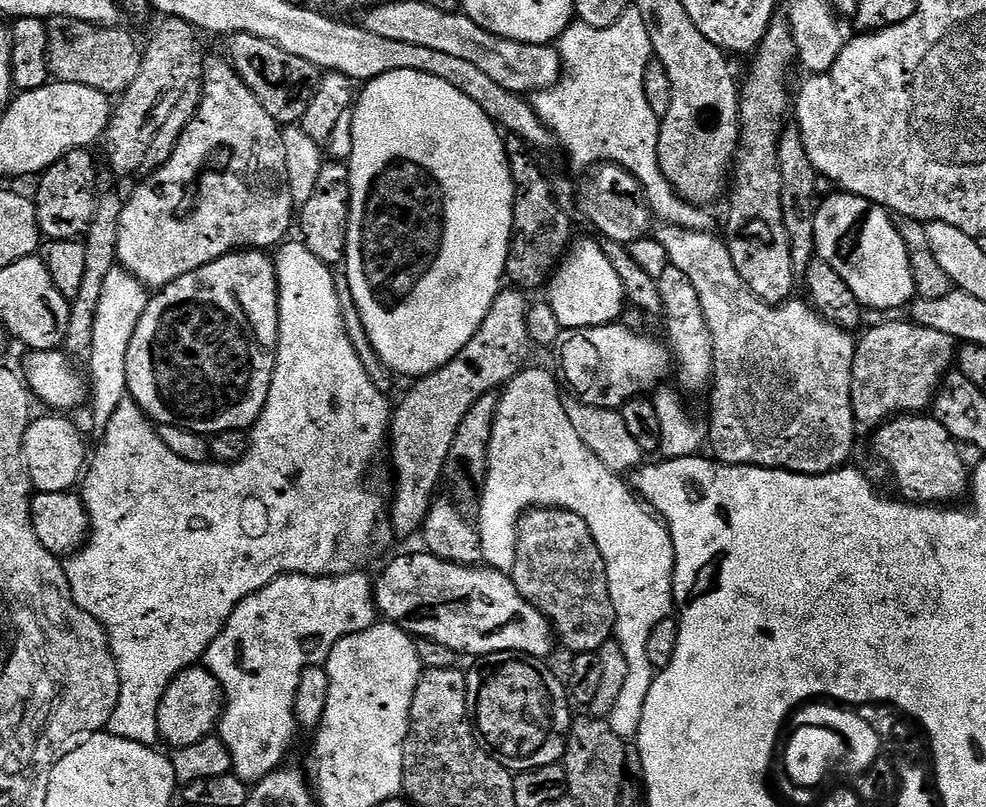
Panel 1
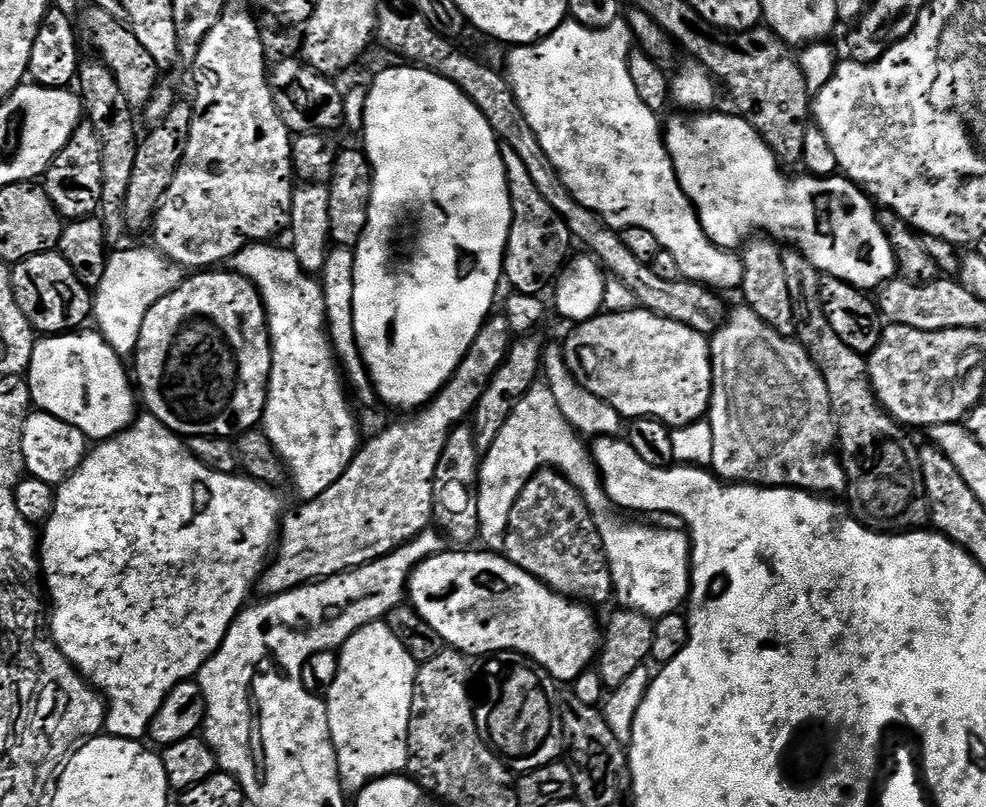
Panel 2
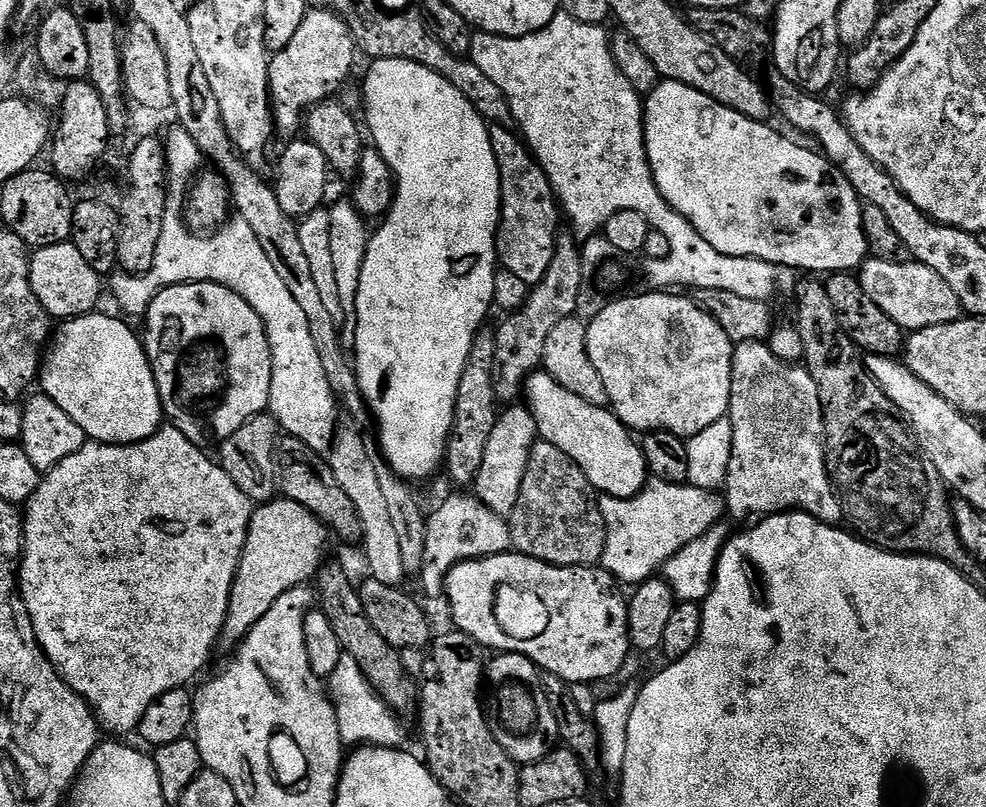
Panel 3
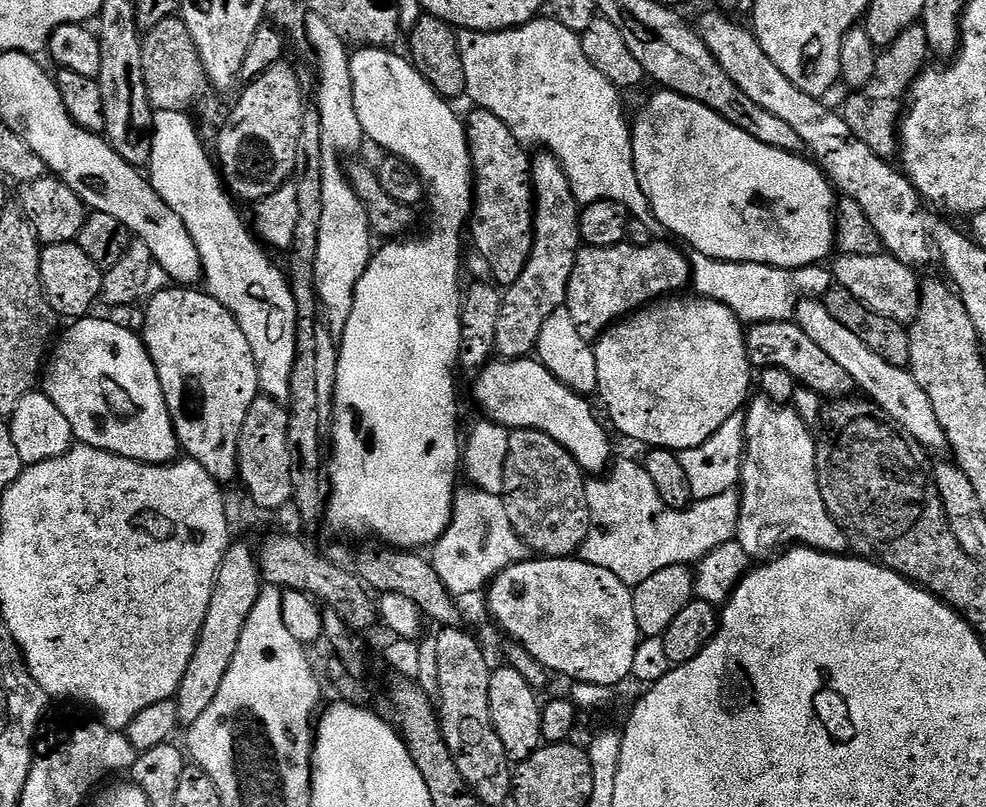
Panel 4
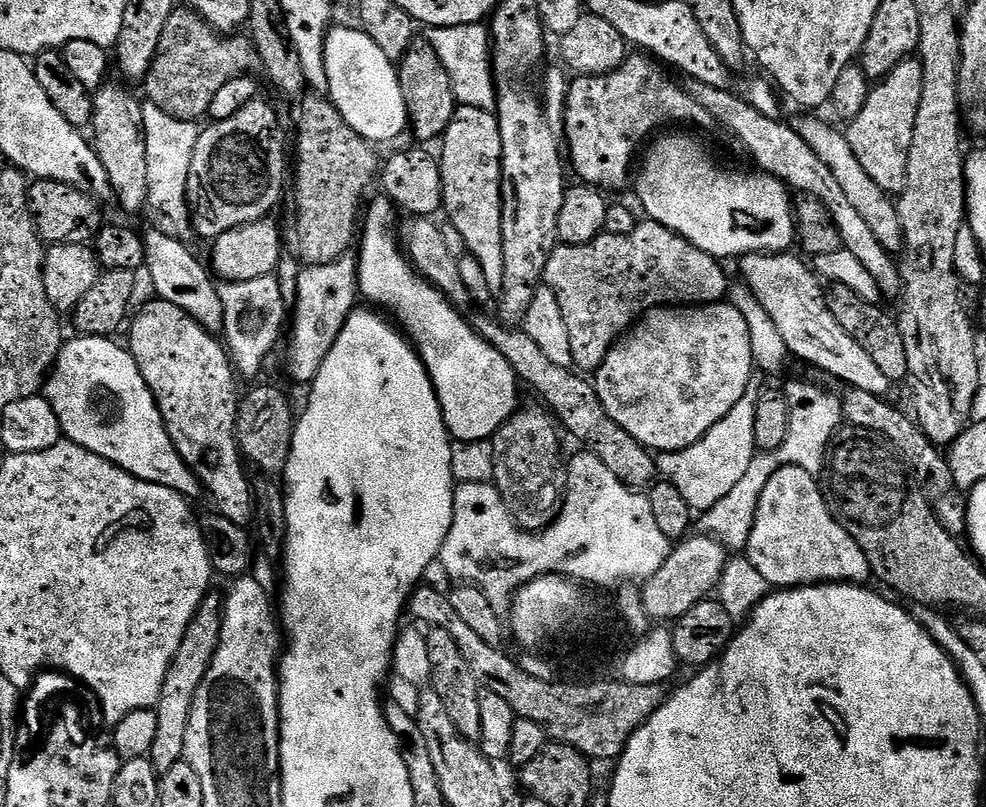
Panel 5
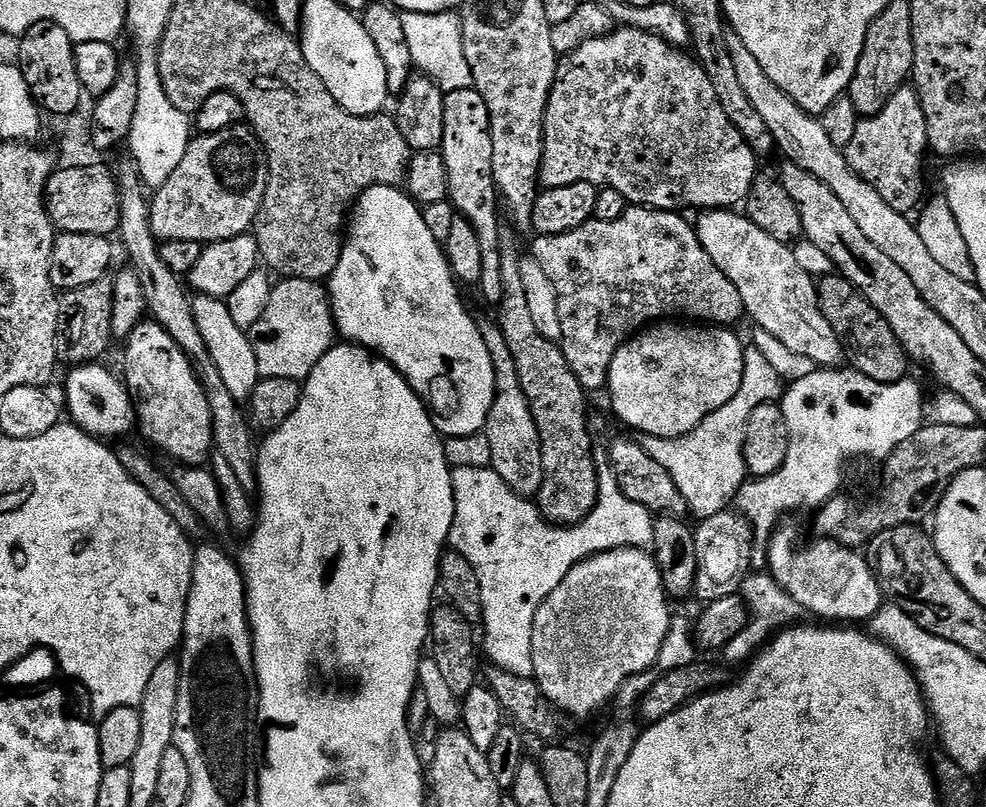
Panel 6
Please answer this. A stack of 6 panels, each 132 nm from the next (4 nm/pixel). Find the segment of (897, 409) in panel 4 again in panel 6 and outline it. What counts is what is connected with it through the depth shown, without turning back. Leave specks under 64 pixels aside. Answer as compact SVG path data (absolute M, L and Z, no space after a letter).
M708 210L703 213L700 221L695 221L694 227L706 254L714 258L714 262L728 278L738 286L738 294L742 294L744 311L747 319L756 323L755 327L766 334L774 334L786 350L794 350L806 358L810 358L818 366L836 366L840 359L845 359L846 349L840 335L826 322L826 314L820 309L820 299L816 293L817 281L802 270L798 258L794 258L792 248L778 242L778 238L770 238L766 230L754 226L747 215L736 210Z

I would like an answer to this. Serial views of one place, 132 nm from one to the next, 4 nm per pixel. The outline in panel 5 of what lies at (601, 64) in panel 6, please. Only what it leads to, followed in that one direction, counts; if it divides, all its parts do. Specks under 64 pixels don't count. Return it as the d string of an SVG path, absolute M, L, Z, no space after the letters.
M648 54L629 55L624 63L612 72L604 72L600 76L577 75L568 85L568 94L564 106L563 123L566 122L566 152L570 157L570 168L580 175L579 179L589 186L601 189L620 188L629 183L633 171L632 159L641 151L640 143L659 126L664 124L697 124L700 128L708 128L714 124L713 116L696 101L695 95L688 92L680 84L675 84L667 76L665 65L657 62Z

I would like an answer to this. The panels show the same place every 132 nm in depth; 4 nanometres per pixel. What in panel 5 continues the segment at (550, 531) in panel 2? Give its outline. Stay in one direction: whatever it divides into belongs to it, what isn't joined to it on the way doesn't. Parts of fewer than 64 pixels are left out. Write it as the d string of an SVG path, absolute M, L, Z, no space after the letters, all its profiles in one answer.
M543 407L523 408L513 412L491 439L494 446L494 483L517 524L529 532L540 532L556 519L570 484L570 472L566 467L566 456L564 460L560 453L560 436L556 433L557 421Z

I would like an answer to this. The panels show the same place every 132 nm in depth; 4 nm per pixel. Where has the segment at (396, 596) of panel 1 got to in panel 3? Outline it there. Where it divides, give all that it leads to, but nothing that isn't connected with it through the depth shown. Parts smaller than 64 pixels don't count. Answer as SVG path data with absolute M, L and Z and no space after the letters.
M515 550L504 552L500 556L486 556L483 560L466 560L462 564L455 564L448 574L446 581L446 597L448 604L452 607L452 620L459 631L472 636L480 643L480 647L491 650L496 654L515 654L525 656L531 660L537 668L543 670L549 676L557 676L565 684L595 685L595 680L608 680L616 676L624 668L630 653L630 641L628 639L628 600L620 597L620 592L615 588L614 577L611 572L600 566L589 566L587 568L559 568L553 564L547 564L541 560L535 560L529 556L522 556Z

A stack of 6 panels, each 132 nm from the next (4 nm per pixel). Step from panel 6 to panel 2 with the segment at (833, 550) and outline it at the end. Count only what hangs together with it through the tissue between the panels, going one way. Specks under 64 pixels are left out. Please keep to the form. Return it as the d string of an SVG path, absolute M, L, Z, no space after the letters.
M739 306L727 313L726 319L715 332L711 333L710 343L712 346L712 397L708 403L707 422L710 430L714 430L714 454L710 465L711 471L715 472L721 480L733 484L758 484L766 488L803 488L805 492L817 494L832 494L836 487L845 483L844 466L838 455L838 425L836 413L830 402L830 390L818 366L812 360L807 348L800 345L799 340L792 336L783 336L762 322L754 310L747 306Z

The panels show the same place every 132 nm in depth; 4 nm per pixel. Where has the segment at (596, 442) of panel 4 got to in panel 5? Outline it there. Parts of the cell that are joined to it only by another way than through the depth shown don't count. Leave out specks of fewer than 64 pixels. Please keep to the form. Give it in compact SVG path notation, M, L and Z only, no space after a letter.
M380 194L368 208L368 217L362 220L362 235L358 240L358 292L361 297L369 300L369 305L379 306L385 313L393 312L400 319L399 327L406 333L421 360L428 368L428 376L436 390L436 397L442 406L444 421L448 427L448 435L453 441L474 442L475 440L491 440L496 431L517 411L516 384L518 377L506 360L490 344L471 327L460 311L439 291L433 287L413 267L412 261L403 251L397 233L392 233L392 227L397 227L397 209L387 196Z

